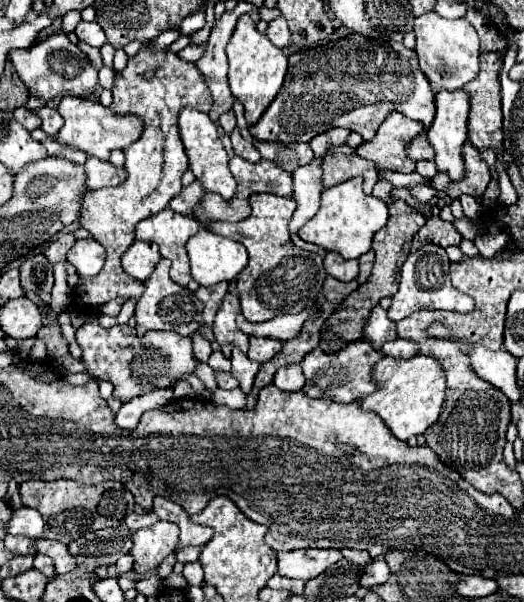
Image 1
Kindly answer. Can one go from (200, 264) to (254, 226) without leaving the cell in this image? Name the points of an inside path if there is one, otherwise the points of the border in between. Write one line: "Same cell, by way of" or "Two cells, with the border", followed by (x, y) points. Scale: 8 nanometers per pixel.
Two cells, with the border (206, 226), (215, 235), (238, 241), (247, 249), (247, 266), (243, 269), (242, 273), (239, 273), (236, 279)

